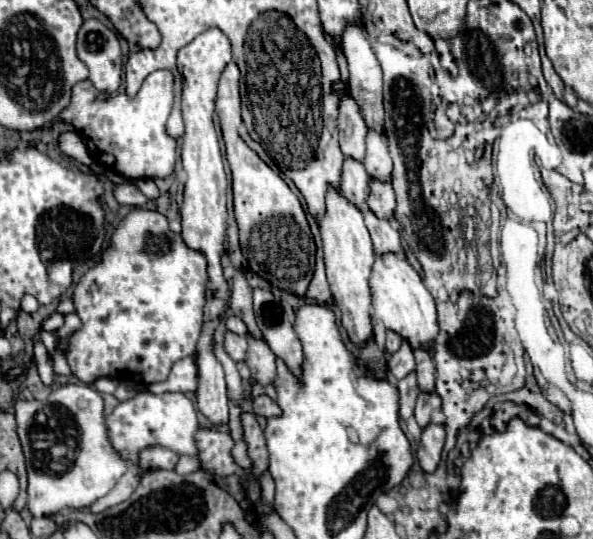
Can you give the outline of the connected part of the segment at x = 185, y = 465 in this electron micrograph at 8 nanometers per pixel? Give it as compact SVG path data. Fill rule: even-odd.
M183 456L181 460L179 460L179 464L175 466L175 472L177 474L189 474L189 472L195 472L199 468L199 460L195 460L195 458L191 458L191 456Z

